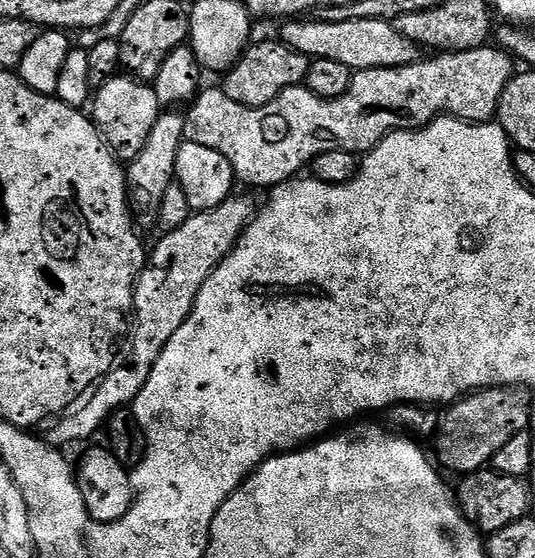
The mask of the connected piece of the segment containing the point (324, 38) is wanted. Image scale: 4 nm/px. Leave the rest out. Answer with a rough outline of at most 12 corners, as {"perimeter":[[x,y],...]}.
{"perimeter":[[297,17],[280,42],[354,73],[418,62],[387,19]]}

